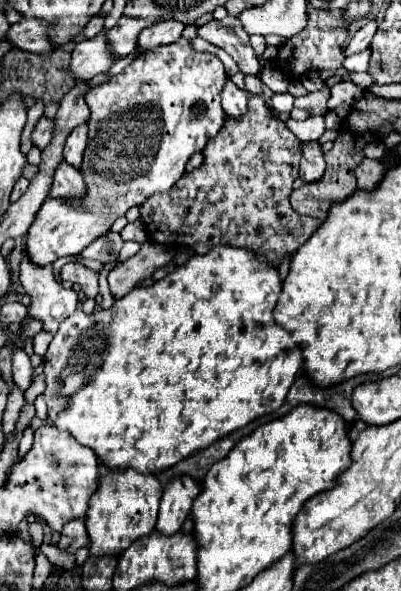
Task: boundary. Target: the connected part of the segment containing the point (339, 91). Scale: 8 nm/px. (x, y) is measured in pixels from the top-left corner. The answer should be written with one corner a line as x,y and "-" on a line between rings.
342,81
331,87
330,99
327,102
327,109
335,110
340,104
346,103
353,105
356,99
362,97
361,88
354,85
351,81

